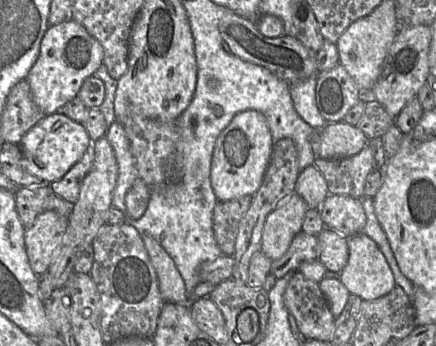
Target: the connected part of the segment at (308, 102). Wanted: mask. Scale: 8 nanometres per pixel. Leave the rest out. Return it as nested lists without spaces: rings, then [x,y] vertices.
[[[309,78],[290,87],[294,107],[299,116],[314,130],[322,130],[328,122],[316,103],[316,78]]]

